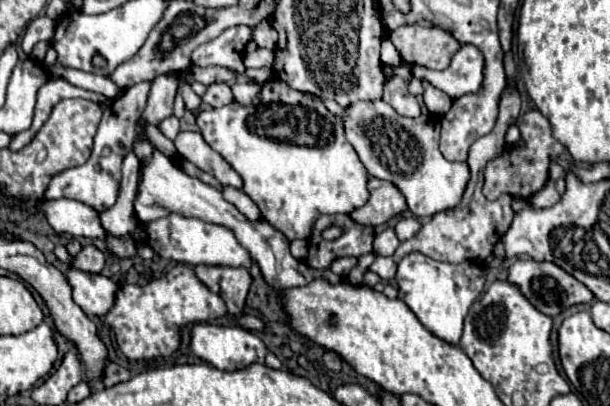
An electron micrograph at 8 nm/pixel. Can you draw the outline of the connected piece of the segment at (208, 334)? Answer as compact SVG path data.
M196 324L192 330L190 348L198 358L202 358L204 362L216 366L218 370L226 370L226 372L242 370L254 362L262 364L268 354L264 342L254 332L248 332L248 330L242 330L236 326L214 326L214 324Z

